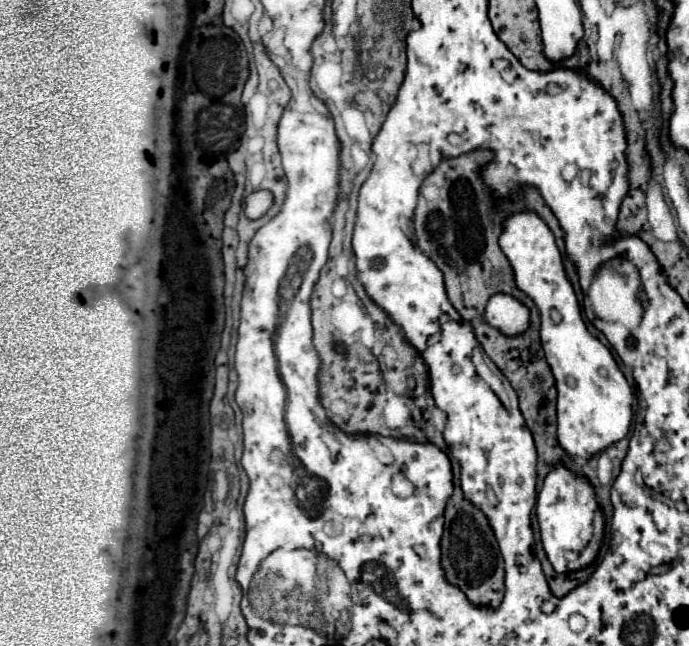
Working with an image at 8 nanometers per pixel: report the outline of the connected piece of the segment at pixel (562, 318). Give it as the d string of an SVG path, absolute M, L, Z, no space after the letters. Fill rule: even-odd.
M531 210L513 212L501 224L499 244L513 266L517 286L533 298L541 312L543 350L559 390L558 442L571 458L591 458L627 436L633 418L631 386L627 384L609 348L589 334L549 226Z

